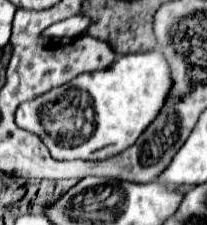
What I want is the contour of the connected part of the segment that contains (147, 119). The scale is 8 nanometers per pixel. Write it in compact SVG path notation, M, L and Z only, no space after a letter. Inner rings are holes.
M160 51L148 53L130 53L118 57L116 63L104 71L92 71L78 75L72 83L64 87L56 87L28 103L22 103L16 109L16 125L36 133L48 147L54 159L108 159L124 149L132 147L136 139L144 133L144 129L160 115L170 91L174 87L172 69Z

